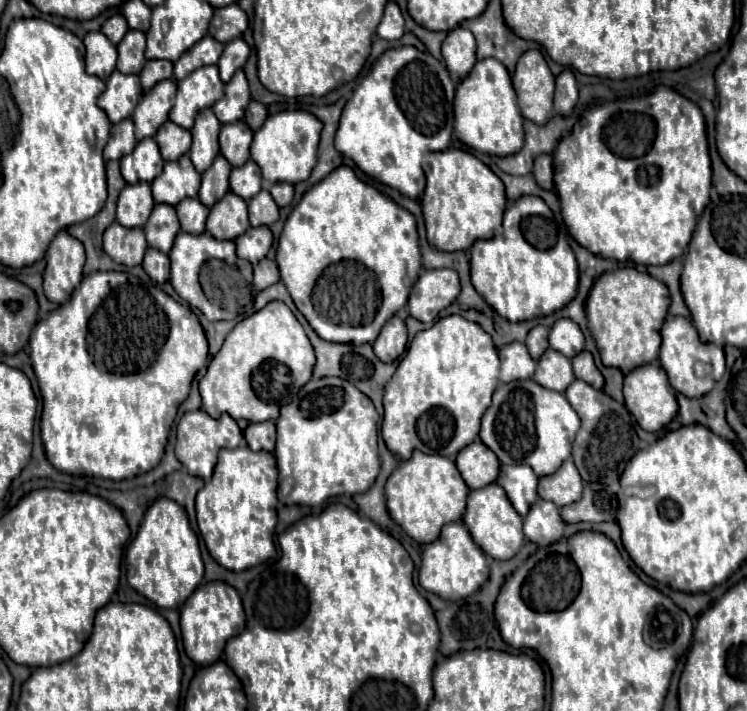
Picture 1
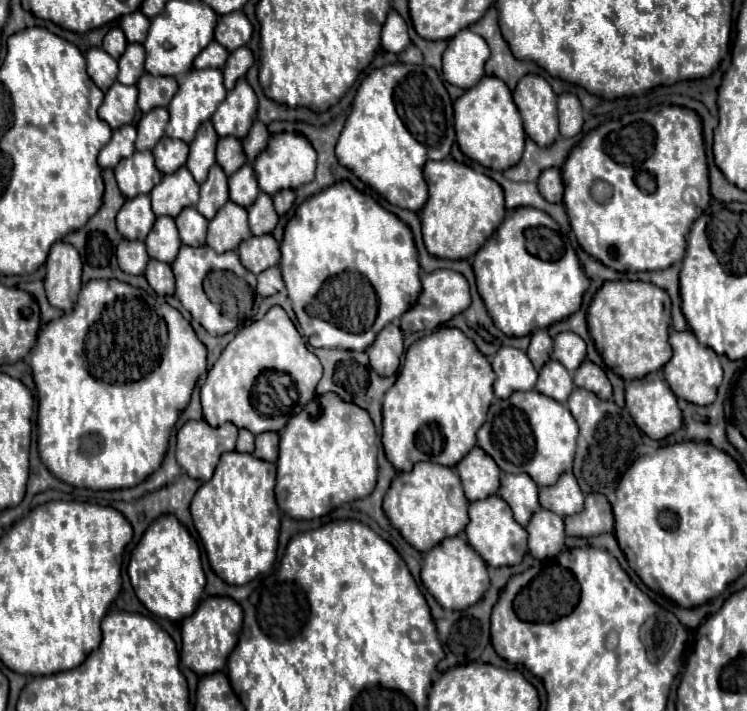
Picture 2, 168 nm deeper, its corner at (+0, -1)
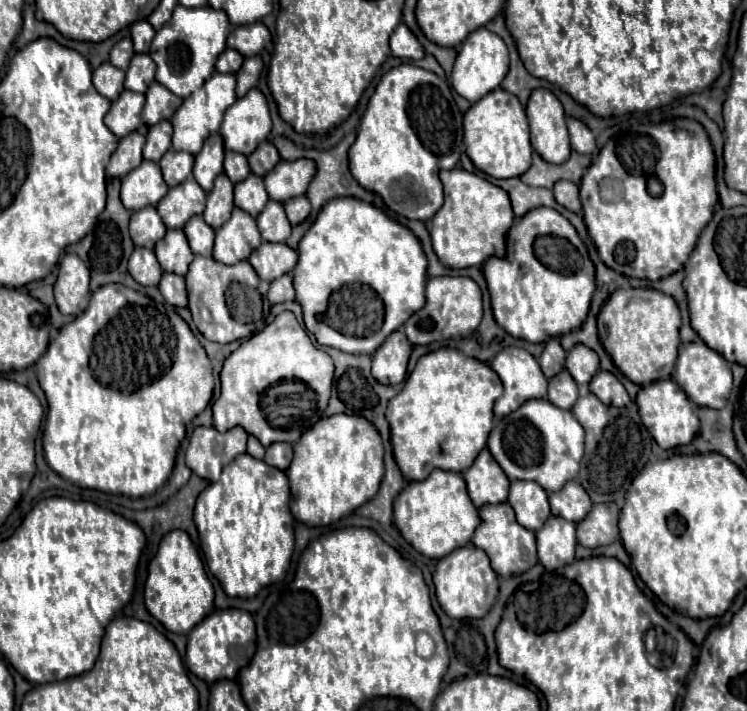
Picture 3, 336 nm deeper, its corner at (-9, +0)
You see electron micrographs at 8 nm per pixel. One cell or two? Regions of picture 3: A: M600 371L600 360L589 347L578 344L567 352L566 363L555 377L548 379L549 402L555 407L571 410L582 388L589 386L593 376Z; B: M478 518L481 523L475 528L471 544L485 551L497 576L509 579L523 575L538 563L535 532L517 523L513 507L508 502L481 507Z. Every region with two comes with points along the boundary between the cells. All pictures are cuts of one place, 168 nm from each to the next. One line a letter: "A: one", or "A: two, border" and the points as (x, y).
A: two, border (564, 367), (573, 380), (582, 387)
B: one

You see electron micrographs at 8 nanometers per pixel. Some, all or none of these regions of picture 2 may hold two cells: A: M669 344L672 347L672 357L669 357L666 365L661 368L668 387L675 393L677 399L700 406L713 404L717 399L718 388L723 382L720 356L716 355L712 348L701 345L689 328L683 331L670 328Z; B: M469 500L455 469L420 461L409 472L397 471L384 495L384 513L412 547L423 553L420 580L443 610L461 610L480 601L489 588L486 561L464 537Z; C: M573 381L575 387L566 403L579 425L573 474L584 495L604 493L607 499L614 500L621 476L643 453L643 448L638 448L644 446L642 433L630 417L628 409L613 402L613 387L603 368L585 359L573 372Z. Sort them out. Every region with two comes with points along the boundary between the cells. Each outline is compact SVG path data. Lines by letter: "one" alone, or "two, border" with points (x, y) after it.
A: one
B: two, border (463, 534), (445, 537), (424, 554)
C: two, border (575, 387), (584, 387), (603, 399), (612, 399)

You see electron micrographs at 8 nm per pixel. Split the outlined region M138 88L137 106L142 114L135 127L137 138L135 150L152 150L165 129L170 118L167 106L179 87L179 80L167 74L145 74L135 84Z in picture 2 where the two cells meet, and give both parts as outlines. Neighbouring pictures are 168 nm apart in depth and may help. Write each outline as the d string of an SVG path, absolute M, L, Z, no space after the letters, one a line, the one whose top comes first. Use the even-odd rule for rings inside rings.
M145 74L135 84L138 88L137 106L141 114L158 106L167 107L179 87L179 80L167 74Z
M158 106L143 113L135 127L137 138L135 140L135 150L152 150L156 146L160 137L165 135L165 129L170 118L167 107Z

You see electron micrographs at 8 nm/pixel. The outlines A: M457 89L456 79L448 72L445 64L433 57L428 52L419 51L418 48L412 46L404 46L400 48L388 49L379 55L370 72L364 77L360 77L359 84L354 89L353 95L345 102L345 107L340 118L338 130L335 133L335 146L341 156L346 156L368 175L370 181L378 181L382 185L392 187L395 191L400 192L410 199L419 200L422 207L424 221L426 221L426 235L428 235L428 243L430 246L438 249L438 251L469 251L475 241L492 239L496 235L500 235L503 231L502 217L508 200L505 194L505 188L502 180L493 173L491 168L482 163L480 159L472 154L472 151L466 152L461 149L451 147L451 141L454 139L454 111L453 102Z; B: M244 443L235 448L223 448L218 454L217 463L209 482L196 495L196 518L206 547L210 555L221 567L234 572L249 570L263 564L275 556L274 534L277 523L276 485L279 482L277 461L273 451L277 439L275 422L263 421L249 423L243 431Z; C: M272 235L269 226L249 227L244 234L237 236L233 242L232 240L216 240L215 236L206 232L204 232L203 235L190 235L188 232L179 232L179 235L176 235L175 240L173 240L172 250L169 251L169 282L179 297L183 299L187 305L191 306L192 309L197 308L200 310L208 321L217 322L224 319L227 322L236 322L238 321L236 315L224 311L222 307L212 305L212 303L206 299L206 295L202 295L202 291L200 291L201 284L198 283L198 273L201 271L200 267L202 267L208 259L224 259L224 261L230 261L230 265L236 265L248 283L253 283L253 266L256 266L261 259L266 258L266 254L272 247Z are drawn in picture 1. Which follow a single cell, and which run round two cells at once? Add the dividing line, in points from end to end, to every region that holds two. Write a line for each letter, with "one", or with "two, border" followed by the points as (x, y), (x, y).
A: two, border (450, 147), (438, 151), (428, 151), (421, 158), (424, 190), (419, 199)
B: two, border (245, 444), (255, 451), (266, 450), (272, 453)
C: two, border (233, 241), (236, 253), (253, 265)

